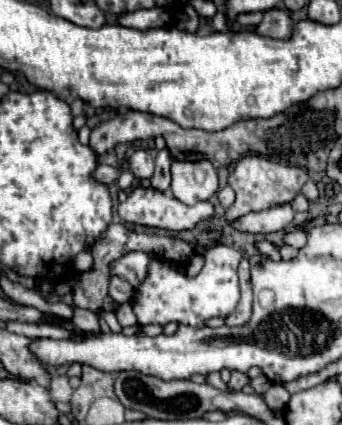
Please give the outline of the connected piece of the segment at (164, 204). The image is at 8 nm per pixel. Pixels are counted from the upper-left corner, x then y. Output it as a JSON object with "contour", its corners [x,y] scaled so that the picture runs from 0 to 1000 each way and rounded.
{"contour":[[[398,440],[374,454],[368,473],[357,473],[345,482],[339,501],[368,525],[462,534],[462,539],[491,539],[491,544],[544,544],[544,539],[567,539],[585,520],[614,515],[620,501],[626,501],[626,487],[608,473],[591,473],[591,478],[573,478],[573,482],[538,482],[497,459],[456,449],[450,440]]]}

